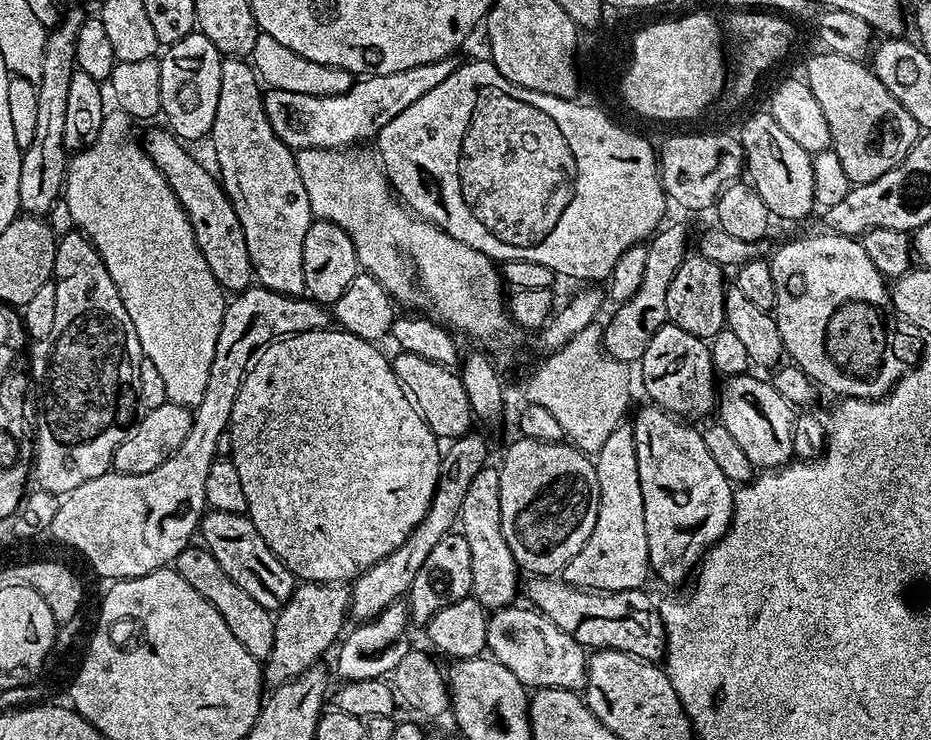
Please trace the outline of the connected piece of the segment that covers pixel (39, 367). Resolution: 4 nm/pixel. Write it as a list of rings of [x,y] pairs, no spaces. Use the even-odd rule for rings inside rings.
[[[74,230],[57,239],[52,280],[58,302],[54,326],[46,338],[35,341],[30,348],[30,376],[41,392],[36,432],[34,428],[34,480],[47,492],[67,494],[82,486],[82,482],[90,482],[90,478],[109,471],[118,446],[132,435],[138,423],[138,374],[144,351],[138,330],[134,330],[134,322],[130,322],[130,314],[122,306],[118,286],[114,286],[114,278],[106,270],[106,262],[102,262],[98,250],[83,232]]]

